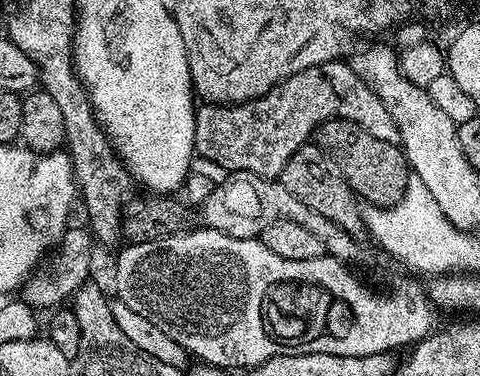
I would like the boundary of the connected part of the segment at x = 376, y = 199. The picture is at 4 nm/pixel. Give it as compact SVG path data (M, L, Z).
M340 119L326 121L317 128L315 144L328 155L331 163L335 163L335 167L339 167L339 171L343 171L343 179L347 179L354 193L368 204L388 207L405 198L411 170L400 145L383 143L383 139L375 139L371 131L355 122Z

